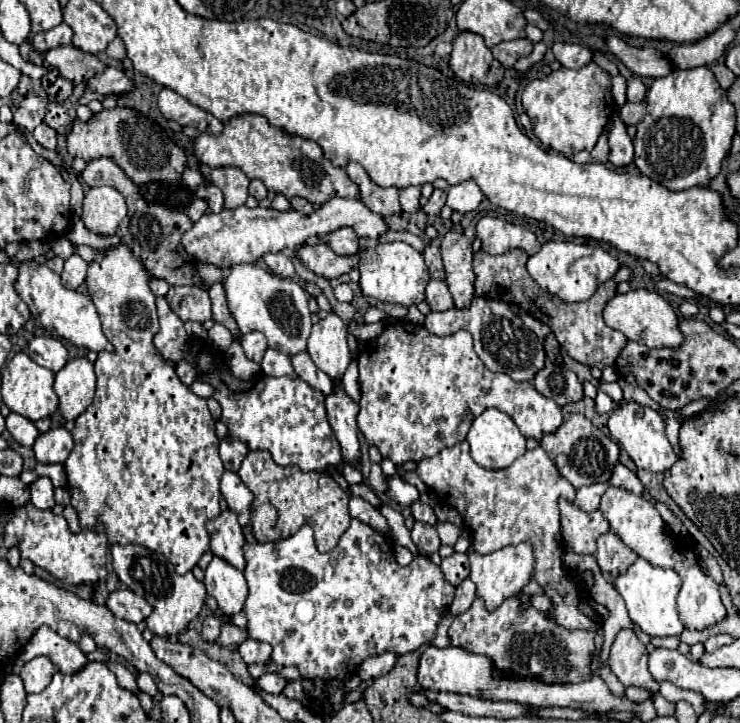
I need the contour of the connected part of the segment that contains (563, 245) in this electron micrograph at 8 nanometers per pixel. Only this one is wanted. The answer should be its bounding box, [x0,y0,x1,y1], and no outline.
[526,241,620,303]

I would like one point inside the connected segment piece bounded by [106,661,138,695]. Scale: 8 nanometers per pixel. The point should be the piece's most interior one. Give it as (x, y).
(125, 678)

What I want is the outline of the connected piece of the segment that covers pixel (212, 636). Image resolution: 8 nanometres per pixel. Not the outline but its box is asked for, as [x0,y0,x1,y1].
[200,615,222,641]

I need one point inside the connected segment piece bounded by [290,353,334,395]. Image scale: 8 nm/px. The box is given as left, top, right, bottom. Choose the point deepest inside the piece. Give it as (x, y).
(304, 366)

